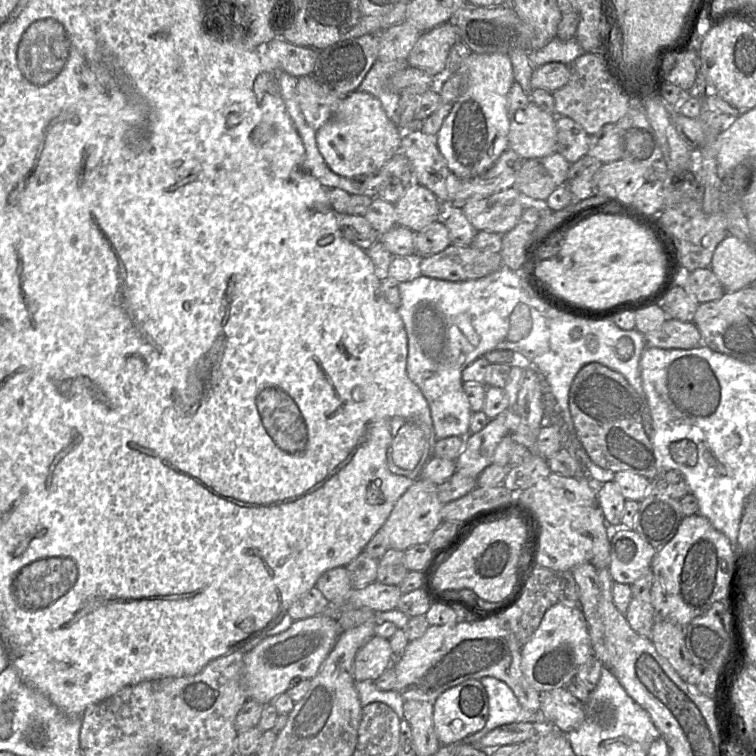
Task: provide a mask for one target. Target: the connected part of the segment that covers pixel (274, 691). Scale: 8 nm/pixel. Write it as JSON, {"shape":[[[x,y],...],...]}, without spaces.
{"shape":[[[319,614],[296,620],[286,631],[264,638],[244,655],[244,682],[248,698],[266,706],[286,692],[294,679],[312,679],[341,633],[338,619]]]}

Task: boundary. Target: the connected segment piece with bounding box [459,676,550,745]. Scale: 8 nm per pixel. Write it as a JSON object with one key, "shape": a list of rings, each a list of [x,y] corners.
{"shape":[[[485,676],[480,681],[489,698],[489,718],[481,731],[468,736],[459,743],[478,745],[478,741],[488,732],[514,722],[531,722],[539,726],[542,731],[550,727],[542,711],[524,709],[513,690],[504,681],[492,676]]]}

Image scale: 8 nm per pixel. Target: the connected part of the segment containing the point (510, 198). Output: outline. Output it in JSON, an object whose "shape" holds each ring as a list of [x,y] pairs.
{"shape":[[[510,187],[486,197],[470,199],[461,203],[460,207],[477,231],[505,234],[518,224],[526,199]]]}

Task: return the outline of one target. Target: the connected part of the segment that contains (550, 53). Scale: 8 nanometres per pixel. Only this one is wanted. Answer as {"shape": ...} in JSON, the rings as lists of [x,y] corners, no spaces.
{"shape":[[[555,37],[543,48],[529,51],[528,57],[534,69],[550,62],[569,65],[584,53],[575,37],[567,41]]]}

